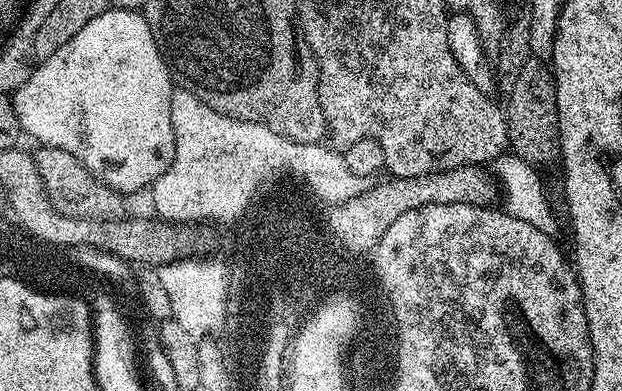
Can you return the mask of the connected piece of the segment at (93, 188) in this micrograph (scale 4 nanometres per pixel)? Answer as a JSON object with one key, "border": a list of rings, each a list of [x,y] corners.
{"border":[[[40,146],[35,149],[34,159],[38,166],[38,174],[42,174],[42,184],[46,186],[50,202],[62,214],[70,218],[95,220],[120,220],[126,215],[125,197],[108,184],[102,183],[85,164],[74,158],[74,154],[66,154],[66,150]]]}

